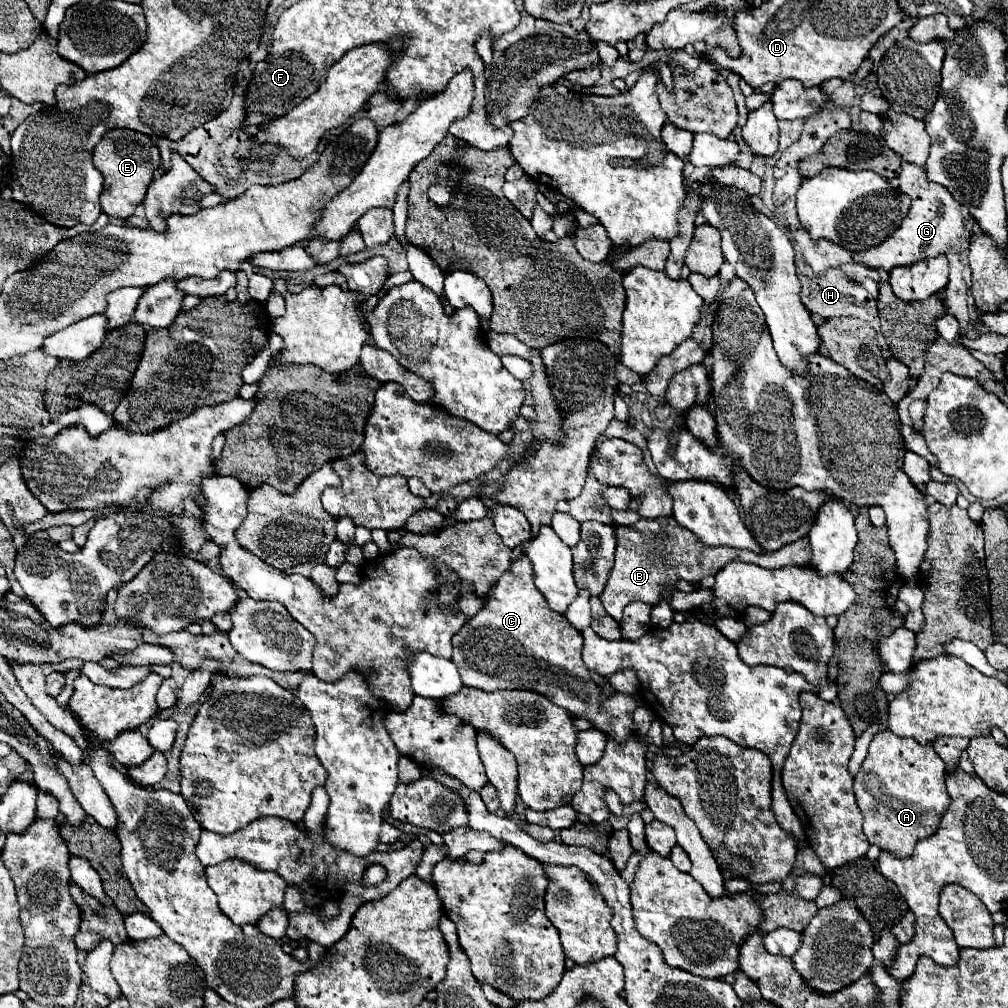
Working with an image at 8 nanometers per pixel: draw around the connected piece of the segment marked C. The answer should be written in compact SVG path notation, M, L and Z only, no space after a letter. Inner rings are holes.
M520 555L498 579L486 605L462 625L452 639L454 655L466 687L484 691L528 689L548 697L552 703L576 717L588 719L596 729L624 743L632 735L632 713L638 707L634 695L604 695L582 661L582 635L568 619L552 611L534 585L532 561Z

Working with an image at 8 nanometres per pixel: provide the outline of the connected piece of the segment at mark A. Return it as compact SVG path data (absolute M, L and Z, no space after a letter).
M888 729L874 735L868 755L854 777L854 795L858 799L858 807L864 813L864 833L868 841L880 849L892 851L898 857L908 857L914 851L918 839L924 839L936 831L940 825L940 815L950 803L950 795L946 791L946 767L934 747L892 735Z

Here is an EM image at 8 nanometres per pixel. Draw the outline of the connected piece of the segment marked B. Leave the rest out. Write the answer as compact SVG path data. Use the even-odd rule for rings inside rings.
M672 515L656 517L656 519L640 519L636 525L610 523L610 527L616 533L616 563L610 571L610 579L604 591L600 593L600 601L608 611L608 615L614 617L614 621L618 623L622 623L622 613L628 603L644 601L654 607L662 601L664 589L670 593L668 603L674 611L688 611L702 603L708 603L708 599L712 599L710 591L700 589L694 593L682 593L678 591L676 583L680 579L688 583L698 583L704 577L716 575L730 561L740 559L744 563L754 563L766 569L780 569L786 565L804 567L810 563L810 555L812 555L808 539L790 543L788 547L782 547L780 551L774 551L774 553L752 553L752 551L740 551L732 547L708 547L692 531L682 527Z

